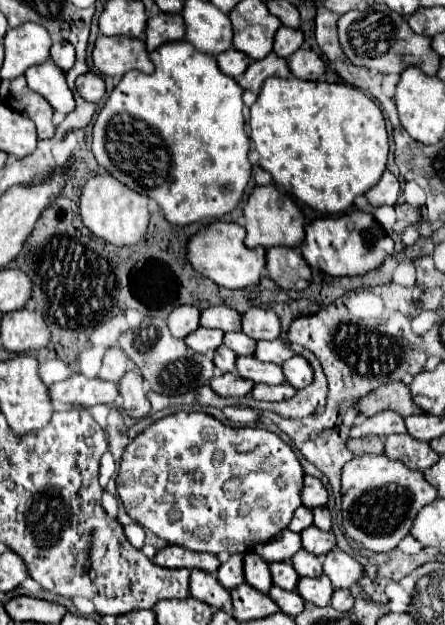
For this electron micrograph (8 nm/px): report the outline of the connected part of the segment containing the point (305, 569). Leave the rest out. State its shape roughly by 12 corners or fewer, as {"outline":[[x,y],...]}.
{"outline":[[300,549],[292,567],[300,577],[316,577],[322,563],[316,555]]}

